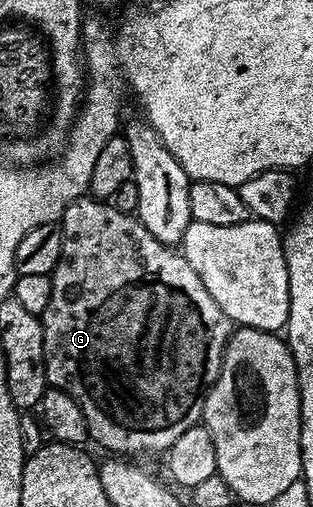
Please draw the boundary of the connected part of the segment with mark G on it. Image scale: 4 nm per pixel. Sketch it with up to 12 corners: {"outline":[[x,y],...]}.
{"outline":[[115,203],[64,208],[51,387],[112,454],[197,427],[230,321]]}

